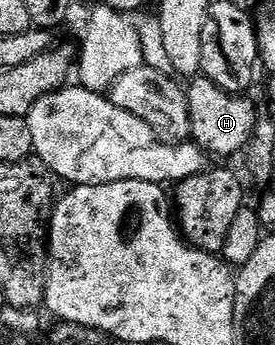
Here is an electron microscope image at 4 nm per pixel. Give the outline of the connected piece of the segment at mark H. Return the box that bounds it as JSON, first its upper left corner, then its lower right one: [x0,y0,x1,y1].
[185,75,257,155]

